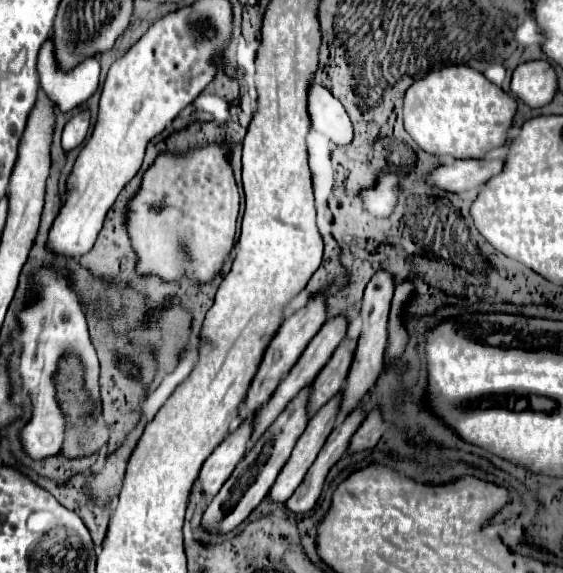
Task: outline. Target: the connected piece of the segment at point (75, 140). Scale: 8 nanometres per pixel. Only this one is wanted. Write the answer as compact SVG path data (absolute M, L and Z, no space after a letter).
M83 109L83 111L77 111L65 125L63 129L63 149L65 151L71 151L75 147L79 147L85 137L87 137L87 131L89 131L89 125L91 125L91 115L89 115L89 109Z

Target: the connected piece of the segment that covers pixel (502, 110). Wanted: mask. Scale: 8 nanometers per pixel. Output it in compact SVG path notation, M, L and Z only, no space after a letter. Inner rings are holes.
M451 65L427 73L407 89L403 99L403 125L411 139L431 155L451 155L453 159L483 159L487 151L507 143L507 129L511 127L515 109L515 99L503 93L501 87L487 81L481 73L467 65Z

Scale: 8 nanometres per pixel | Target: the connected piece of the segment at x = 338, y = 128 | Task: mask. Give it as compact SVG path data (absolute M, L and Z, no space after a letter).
M311 81L307 91L307 113L311 129L331 135L335 145L349 145L353 139L353 125L343 105L319 83Z

